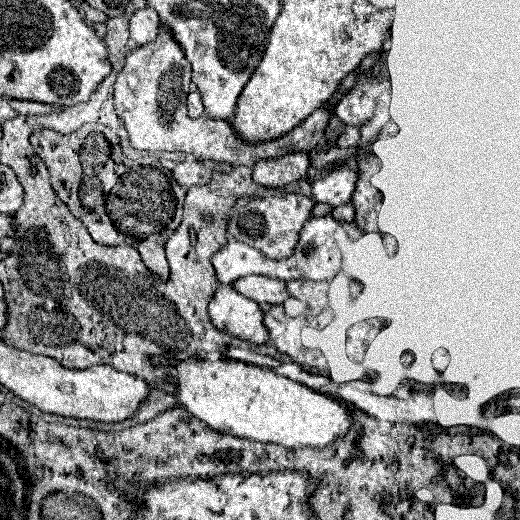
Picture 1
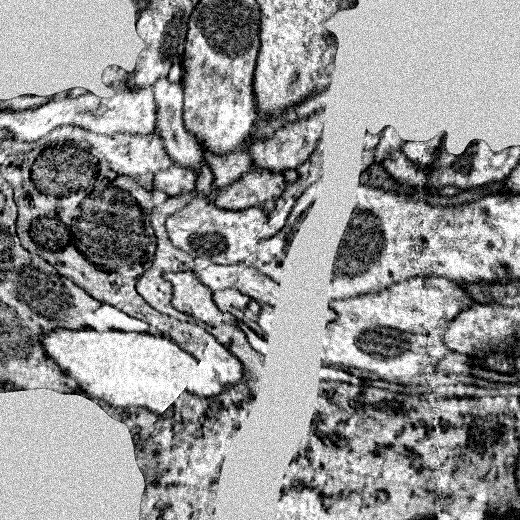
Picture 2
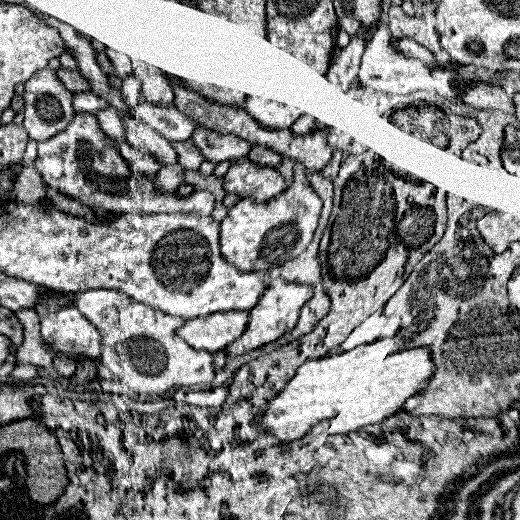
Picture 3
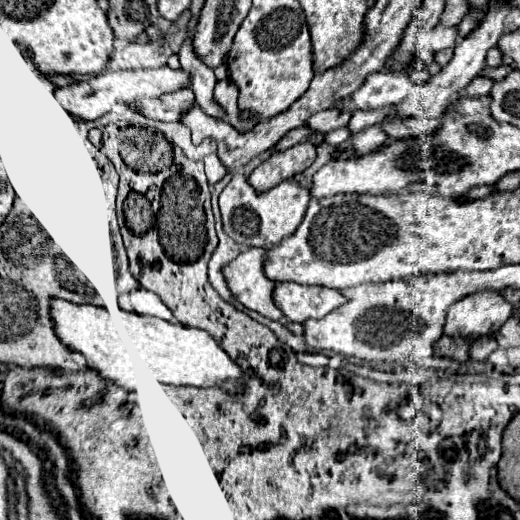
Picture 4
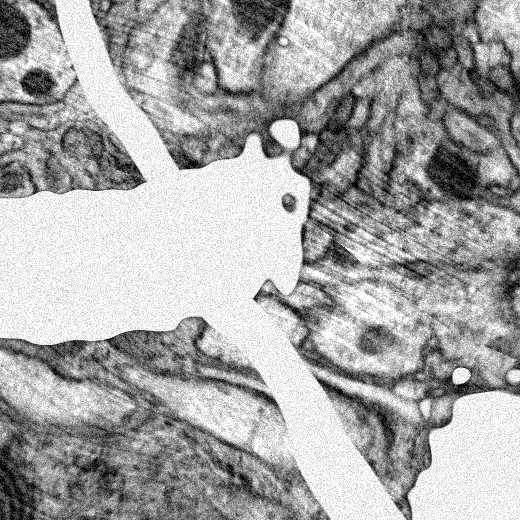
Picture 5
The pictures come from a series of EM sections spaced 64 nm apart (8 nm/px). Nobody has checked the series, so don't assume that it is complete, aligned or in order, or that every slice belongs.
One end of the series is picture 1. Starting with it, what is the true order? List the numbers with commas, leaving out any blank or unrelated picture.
1, 5, 2, 3, 4

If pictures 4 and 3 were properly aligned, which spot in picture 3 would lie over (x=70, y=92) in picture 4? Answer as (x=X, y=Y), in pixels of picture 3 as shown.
(x=482, y=86)

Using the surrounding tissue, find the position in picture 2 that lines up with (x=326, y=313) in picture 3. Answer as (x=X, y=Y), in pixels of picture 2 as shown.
(x=146, y=293)

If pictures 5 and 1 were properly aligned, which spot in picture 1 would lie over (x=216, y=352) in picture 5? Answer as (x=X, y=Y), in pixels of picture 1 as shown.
(x=226, y=317)

